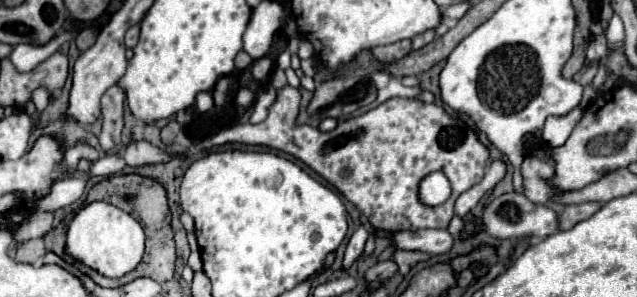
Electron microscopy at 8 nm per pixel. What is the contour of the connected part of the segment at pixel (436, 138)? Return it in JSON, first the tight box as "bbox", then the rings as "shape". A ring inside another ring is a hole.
{"bbox":[186,99,490,231],"shape":[[[390,99],[376,109],[364,113],[358,117],[352,117],[338,123],[336,129],[330,132],[318,131],[310,125],[294,127],[284,139],[278,141],[278,147],[272,145],[272,141],[264,141],[264,121],[258,125],[234,125],[220,133],[216,133],[210,139],[204,139],[204,143],[198,143],[188,149],[186,155],[196,155],[198,151],[220,147],[226,143],[244,143],[244,145],[262,145],[272,147],[278,151],[284,151],[300,161],[304,161],[312,171],[316,171],[320,177],[324,177],[328,183],[332,183],[352,205],[360,209],[360,213],[372,223],[374,229],[388,229],[388,231],[418,231],[418,229],[446,229],[450,225],[450,219],[454,217],[454,205],[456,199],[468,191],[472,185],[476,185],[484,177],[484,169],[490,157],[490,151],[484,143],[480,143],[476,131],[468,127],[464,121],[454,119],[446,113],[444,107],[434,103],[424,103],[418,99]],[[432,171],[444,171],[446,177],[452,183],[452,197],[437,207],[426,207],[418,201],[418,181]]]}

